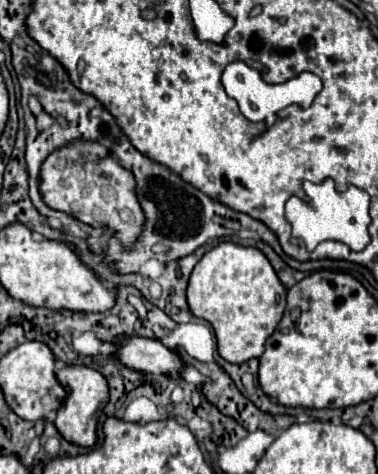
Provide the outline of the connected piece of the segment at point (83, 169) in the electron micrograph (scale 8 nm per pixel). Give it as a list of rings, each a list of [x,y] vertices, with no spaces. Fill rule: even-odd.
[[[71,142],[55,150],[41,166],[41,192],[51,208],[71,212],[91,226],[107,226],[123,244],[133,242],[141,230],[143,214],[135,200],[135,180],[101,144]]]

